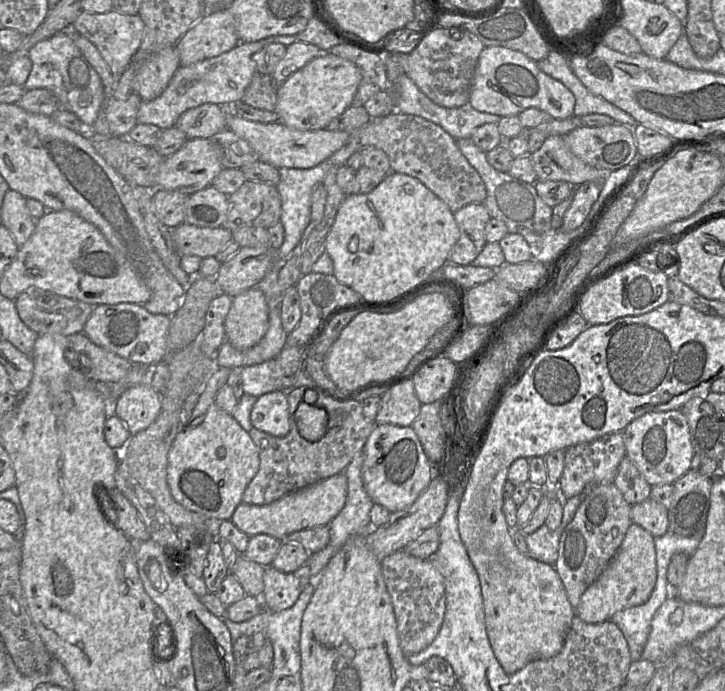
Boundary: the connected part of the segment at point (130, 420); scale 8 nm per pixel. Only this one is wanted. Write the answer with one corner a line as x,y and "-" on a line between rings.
134,385
126,389
113,404
111,413
125,424
131,435
146,429
161,410
161,393
148,385

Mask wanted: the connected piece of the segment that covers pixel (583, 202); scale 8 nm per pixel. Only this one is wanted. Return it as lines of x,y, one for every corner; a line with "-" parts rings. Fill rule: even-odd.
587,181
574,187
574,198
570,207
565,212
561,228
565,232
579,228
601,192
601,183

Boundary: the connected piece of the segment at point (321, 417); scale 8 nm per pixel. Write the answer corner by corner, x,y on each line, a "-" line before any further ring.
302,400
294,415
299,434
306,440
318,441
325,434
328,414
324,408

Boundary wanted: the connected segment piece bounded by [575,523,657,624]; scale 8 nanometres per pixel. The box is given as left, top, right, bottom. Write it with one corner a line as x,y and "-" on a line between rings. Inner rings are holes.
632,523
603,573
582,594
575,607
575,614
590,624
610,620
618,611
644,604
649,599
656,580
654,536
640,525

